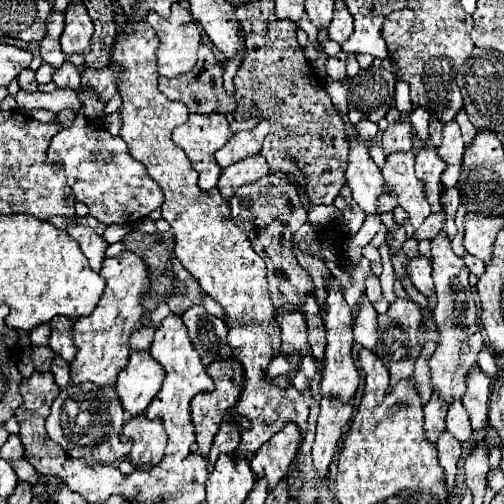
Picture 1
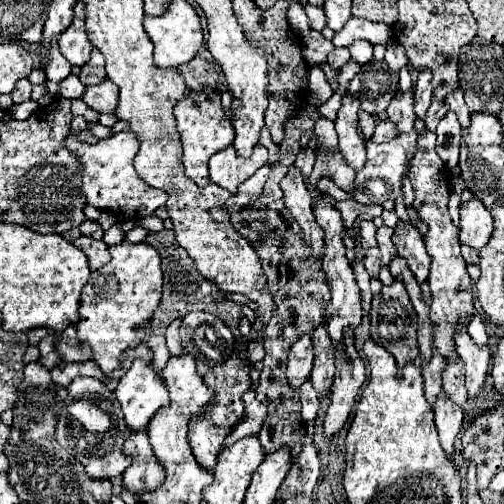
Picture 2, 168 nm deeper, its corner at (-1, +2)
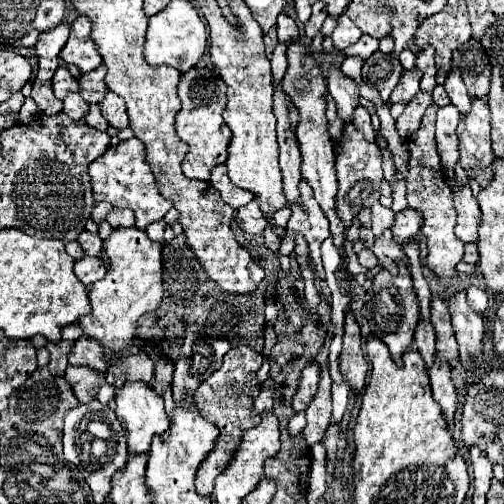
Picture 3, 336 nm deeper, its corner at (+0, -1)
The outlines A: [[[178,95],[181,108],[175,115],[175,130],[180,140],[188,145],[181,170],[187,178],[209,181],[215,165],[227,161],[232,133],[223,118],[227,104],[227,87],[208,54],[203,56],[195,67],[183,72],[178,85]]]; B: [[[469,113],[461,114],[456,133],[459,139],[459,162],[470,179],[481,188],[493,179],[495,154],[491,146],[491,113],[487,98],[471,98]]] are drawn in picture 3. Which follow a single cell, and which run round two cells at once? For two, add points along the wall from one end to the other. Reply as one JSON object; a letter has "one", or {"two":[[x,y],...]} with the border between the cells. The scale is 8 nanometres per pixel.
{"A":"one","B":"one"}

